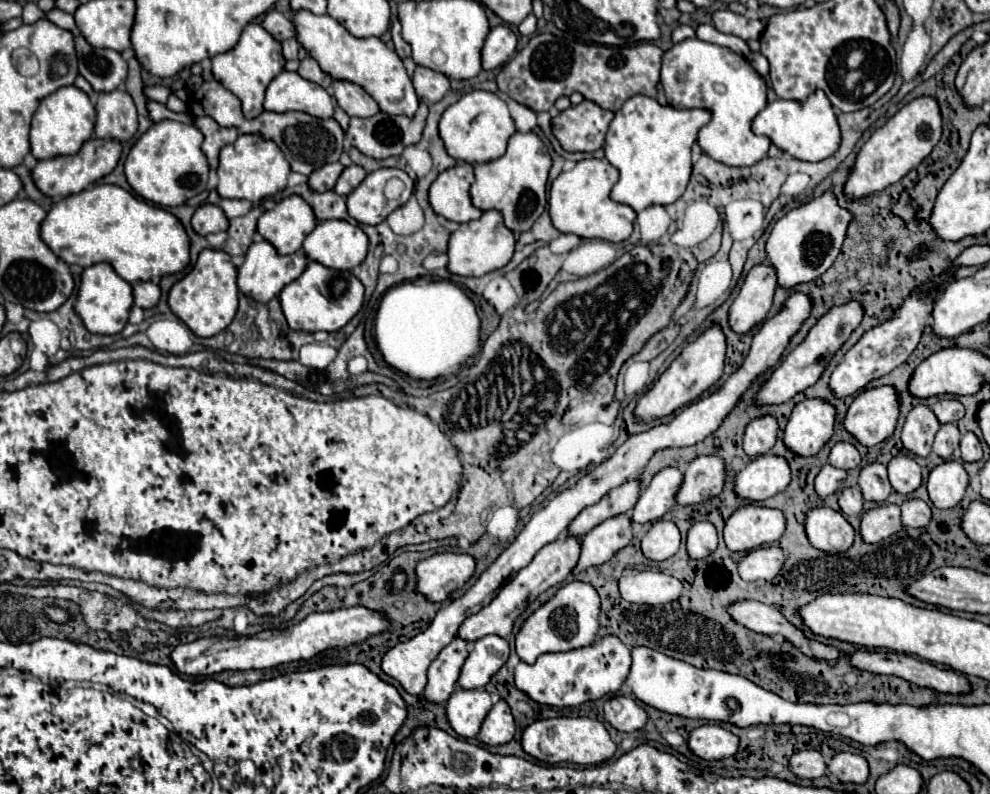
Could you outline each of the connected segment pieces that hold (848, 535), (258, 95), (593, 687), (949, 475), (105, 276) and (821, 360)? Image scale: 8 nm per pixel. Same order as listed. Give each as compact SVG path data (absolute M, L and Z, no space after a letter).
M814 508L806 518L806 534L814 548L836 554L846 552L854 544L852 524L832 508Z
M252 22L244 28L238 44L212 58L212 74L214 78L228 88L232 94L236 94L242 100L242 110L246 118L256 118L260 112L264 112L262 102L264 102L264 92L266 86L284 70L284 56L280 50L280 42L276 42L260 24Z
M600 638L596 644L570 650L564 654L542 654L536 664L520 662L514 672L516 686L532 700L556 708L578 706L588 700L598 700L604 694L612 694L626 680L630 670L630 648L618 638Z
M946 460L928 476L928 494L936 508L954 508L966 494L968 474L962 464Z
M100 262L100 264L84 268L84 272L80 276L74 312L80 316L80 320L88 328L88 332L92 332L92 334L118 334L128 322L130 308L132 308L132 286L128 282L124 282L112 270L112 266L108 266L106 262Z
M848 302L844 306L836 306L828 314L824 314L816 322L816 326L808 332L806 340L800 346L796 346L780 362L780 366L770 374L770 378L760 386L760 390L754 396L754 404L756 406L782 404L782 402L788 402L790 398L794 398L798 392L804 392L808 386L812 386L822 376L822 372L828 366L834 352L848 340L852 330L860 324L860 320L862 320L862 306L858 302Z

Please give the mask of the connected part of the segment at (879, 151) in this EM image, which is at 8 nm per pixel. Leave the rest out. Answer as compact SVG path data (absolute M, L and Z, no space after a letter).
M930 96L912 100L896 116L892 116L882 128L874 130L870 140L860 148L856 162L844 182L846 200L852 202L866 198L904 178L912 168L916 168L922 162L922 158L926 158L932 152L940 136L942 136L942 116L938 102Z

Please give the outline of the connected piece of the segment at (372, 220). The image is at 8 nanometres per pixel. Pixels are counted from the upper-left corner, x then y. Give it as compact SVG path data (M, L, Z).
M380 168L372 174L368 174L364 178L364 182L352 190L348 196L346 196L346 208L348 208L348 214L360 222L360 224L380 224L386 220L386 216L400 208L414 192L414 182L410 180L410 176L400 170L400 168Z

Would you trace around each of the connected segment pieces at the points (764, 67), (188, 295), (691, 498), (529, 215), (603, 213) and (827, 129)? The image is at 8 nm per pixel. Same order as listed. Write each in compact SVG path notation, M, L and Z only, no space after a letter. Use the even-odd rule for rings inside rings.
M752 54L750 64L752 64L752 68L754 68L762 78L768 74L768 60L766 60L762 54Z
M210 248L202 250L194 268L170 288L168 306L200 338L224 332L238 308L236 266L232 264L230 256L222 250L210 250Z
M698 456L694 458L688 468L684 470L684 480L680 484L680 490L676 494L676 504L680 506L690 506L690 504L702 504L706 498L718 496L724 488L724 462L716 456Z
M516 132L508 140L508 150L498 160L476 164L476 182L470 186L470 200L480 210L498 210L504 216L504 226L514 234L532 228L546 206L546 180L552 166L548 148L534 132Z
M582 160L572 170L562 172L550 186L548 212L558 232L570 232L580 238L600 238L622 242L632 234L636 212L630 206L610 200L610 190L618 180L618 170L608 160Z
M816 90L808 96L804 104L796 100L774 100L770 102L752 122L752 132L768 136L774 146L788 152L790 156L806 162L820 162L832 156L840 146L840 128L832 104L828 102L822 90Z

